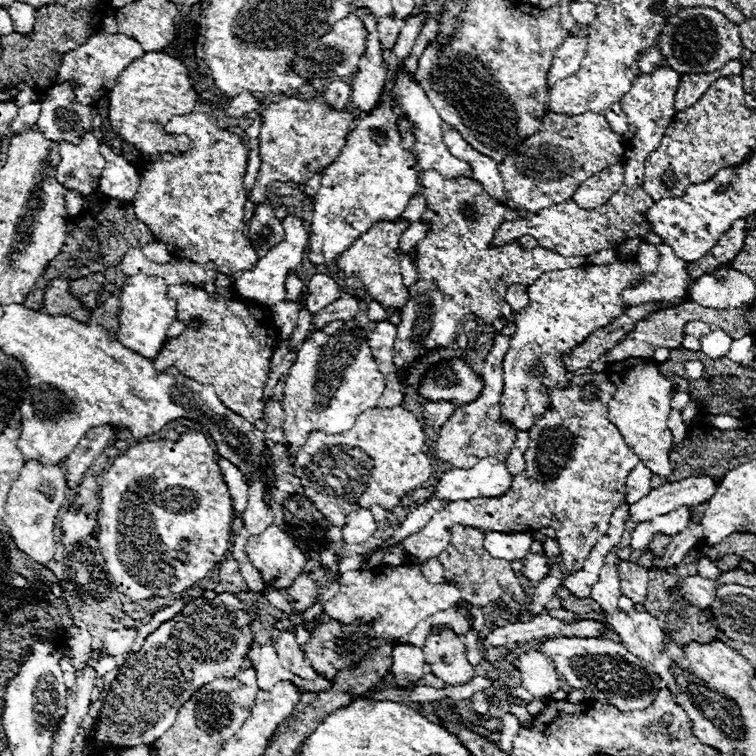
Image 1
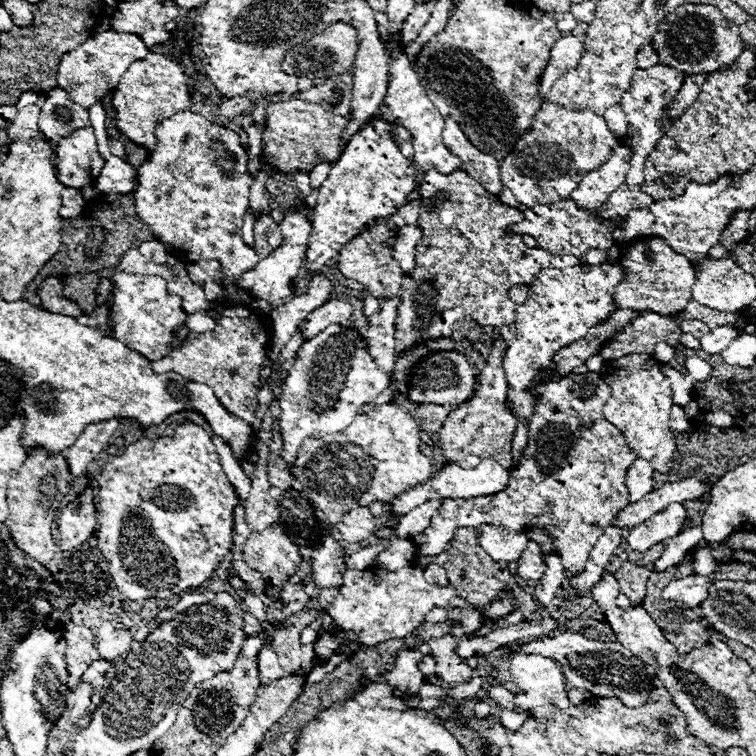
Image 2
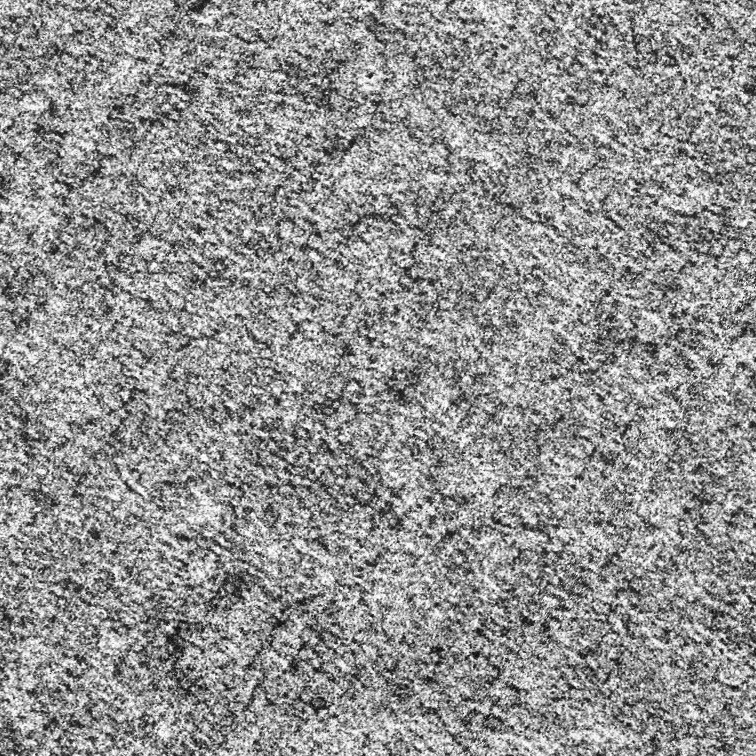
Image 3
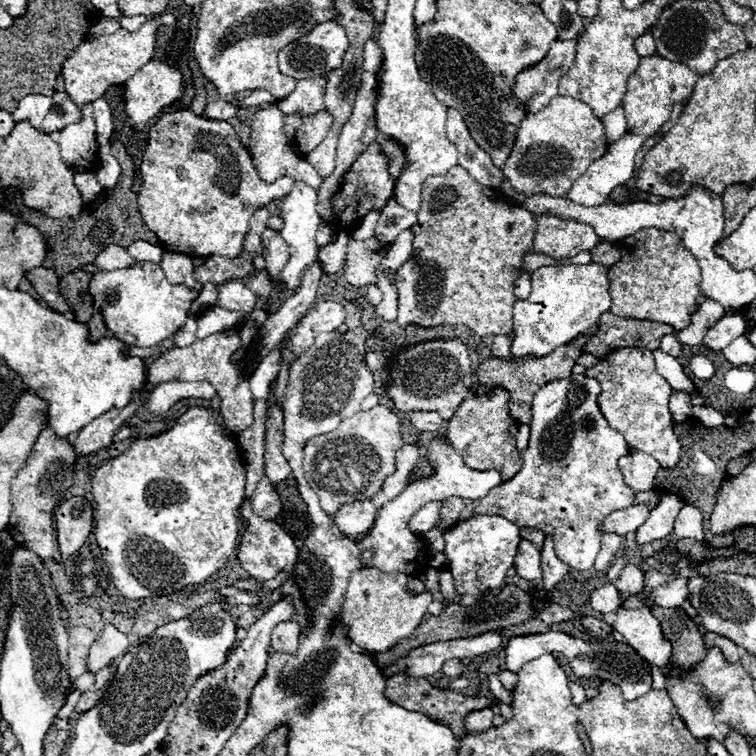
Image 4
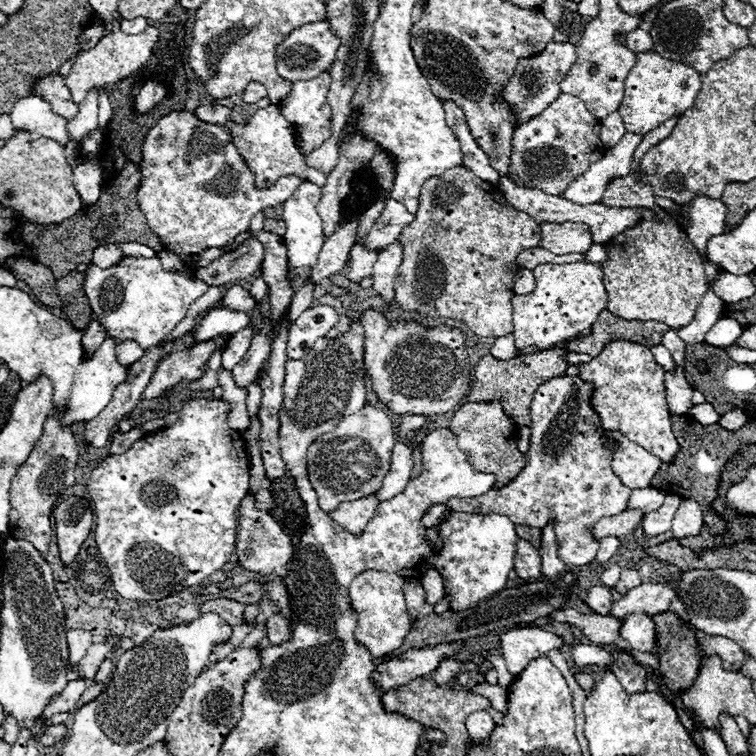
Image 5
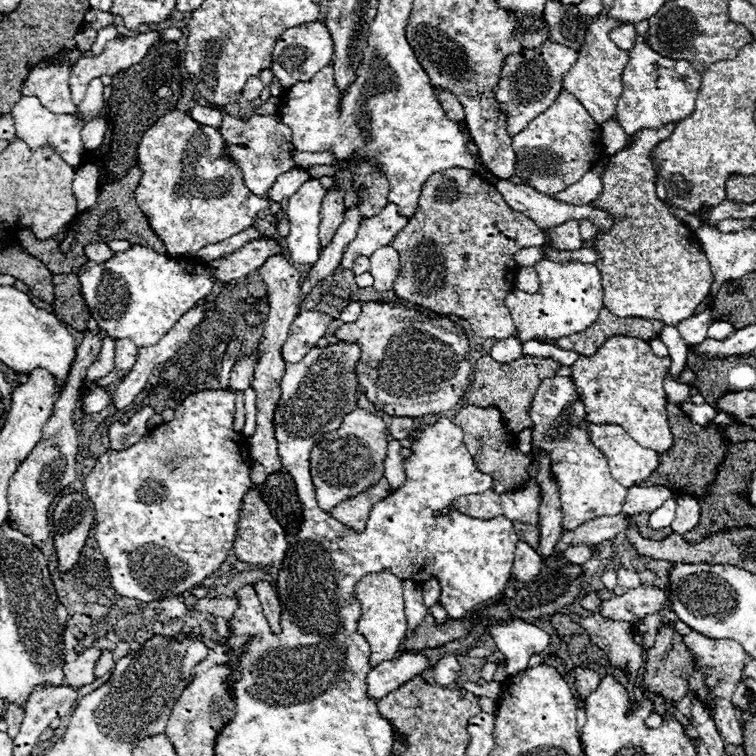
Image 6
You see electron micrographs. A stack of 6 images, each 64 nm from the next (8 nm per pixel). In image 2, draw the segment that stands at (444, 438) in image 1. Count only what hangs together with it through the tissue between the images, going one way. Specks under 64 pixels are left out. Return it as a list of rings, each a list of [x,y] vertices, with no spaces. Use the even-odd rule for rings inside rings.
[[[498,340],[494,344],[494,350],[490,352],[486,368],[480,372],[474,396],[470,396],[466,402],[456,406],[456,410],[448,416],[448,420],[438,430],[440,438],[440,450],[448,460],[454,460],[456,464],[464,468],[474,468],[484,458],[494,458],[500,466],[512,470],[512,436],[516,430],[518,414],[508,406],[508,382],[502,370],[502,352],[504,352],[504,340]]]

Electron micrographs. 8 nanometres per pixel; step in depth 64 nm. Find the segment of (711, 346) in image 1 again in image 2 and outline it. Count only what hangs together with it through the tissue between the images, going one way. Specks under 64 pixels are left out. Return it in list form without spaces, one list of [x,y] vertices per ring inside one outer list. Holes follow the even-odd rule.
[[[726,324],[726,326],[718,326],[718,328],[712,328],[708,334],[700,336],[700,348],[708,354],[718,354],[722,352],[724,348],[728,348],[728,344],[740,336],[738,328],[734,324]]]

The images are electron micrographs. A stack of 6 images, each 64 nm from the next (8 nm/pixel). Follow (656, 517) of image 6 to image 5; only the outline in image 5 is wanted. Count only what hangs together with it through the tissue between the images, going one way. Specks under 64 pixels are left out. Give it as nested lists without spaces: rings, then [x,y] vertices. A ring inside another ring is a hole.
[[[666,496],[664,504],[658,510],[644,516],[644,532],[670,530],[670,524],[672,524],[672,518],[674,518],[674,514],[678,510],[678,504],[680,504],[678,496]]]

